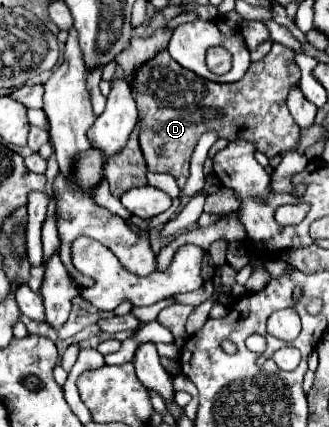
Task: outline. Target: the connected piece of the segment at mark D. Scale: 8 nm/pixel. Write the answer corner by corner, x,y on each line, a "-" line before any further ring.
275,42
271,52
261,62
253,62
249,66
247,74
239,82
233,82
233,84
217,84
217,82
199,78
197,74
179,66
169,56
167,50
157,52
151,60
141,64
135,70
133,78
129,80
129,88
131,88
131,94
139,108
139,120
141,120
139,144
141,144
147,168
151,172
171,174
175,178
175,182
179,184
179,188
183,188
183,184
189,178
189,160
191,160
193,148
195,148
199,136
203,132
207,132
209,128
215,128
219,132
219,136
225,140
251,138
257,144
257,150
267,154
269,158
273,158
275,154
281,154
285,150
291,150
297,144
299,132
301,132
287,110
287,94
301,80
301,74
293,62
293,56
295,56
295,52
291,48
285,48
283,44

